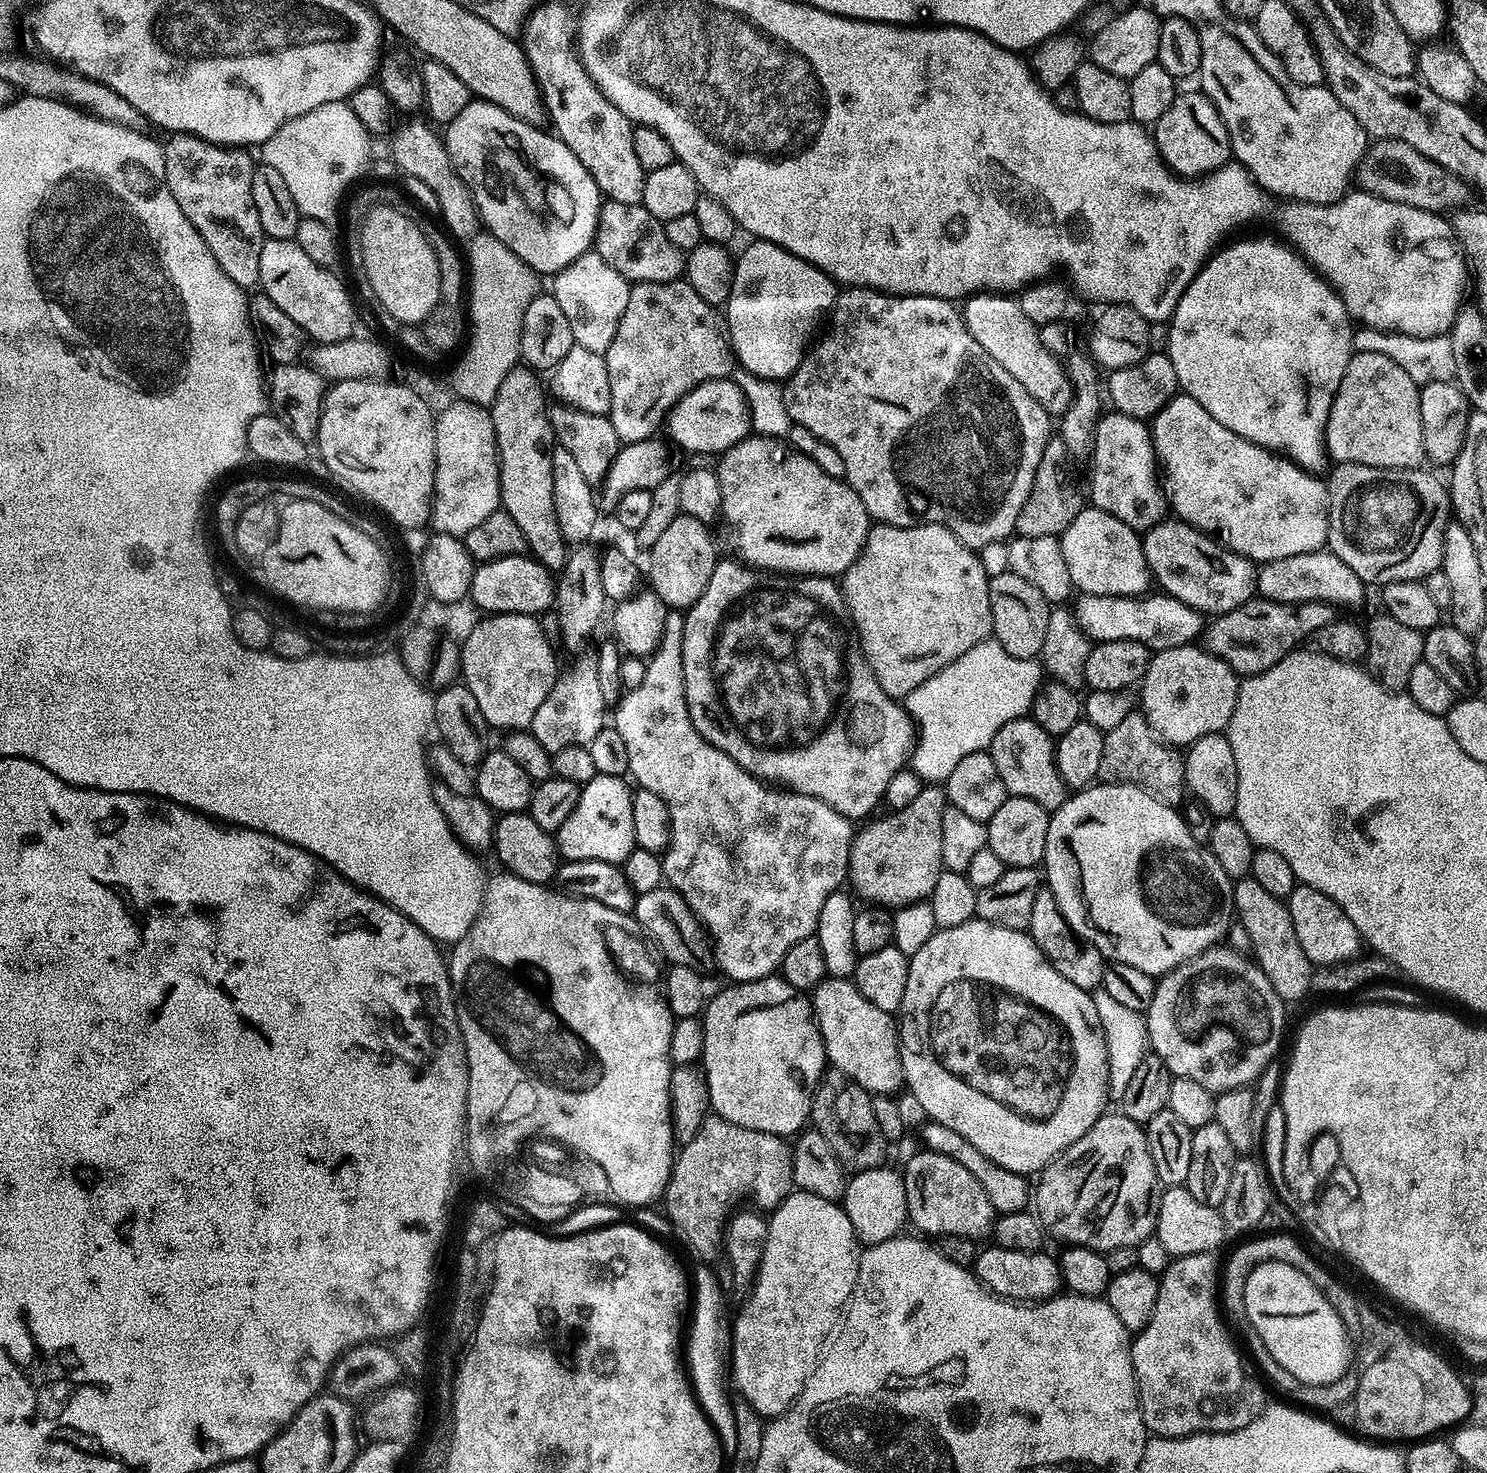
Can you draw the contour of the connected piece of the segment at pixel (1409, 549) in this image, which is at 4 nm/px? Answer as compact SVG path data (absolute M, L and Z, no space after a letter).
M1341 464L1335 465L1336 469L1332 473L1329 471L1326 476L1328 485L1328 543L1327 551L1333 552L1358 578L1364 585L1383 586L1390 582L1406 582L1407 580L1423 581L1424 577L1432 572L1441 571L1444 562L1444 535L1450 523L1450 492L1444 484L1432 472L1424 472L1423 467L1419 468L1375 468L1374 466L1362 466L1361 464Z

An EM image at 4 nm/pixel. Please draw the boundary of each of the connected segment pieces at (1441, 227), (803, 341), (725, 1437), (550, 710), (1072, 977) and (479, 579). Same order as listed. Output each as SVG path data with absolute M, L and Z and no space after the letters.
M1352 190L1342 200L1335 200L1332 204L1303 204L1301 202L1288 202L1283 205L1284 225L1280 232L1285 241L1304 258L1304 263L1309 264L1313 272L1331 286L1342 298L1349 316L1353 321L1359 322L1365 328L1377 328L1383 332L1401 332L1418 338L1430 338L1431 336L1442 336L1452 331L1452 325L1456 323L1462 309L1460 295L1464 292L1464 275L1470 272L1466 257L1460 250L1460 244L1452 232L1452 225L1443 215L1435 212L1427 212L1414 206L1406 206L1402 202L1390 202L1386 198L1371 196L1368 192Z
M753 239L751 243L748 252L737 255L734 260L732 292L726 305L728 338L732 341L732 350L741 369L762 379L784 382L803 362L816 323L831 313L838 295L838 284L821 268L815 268L785 248L779 248L768 240Z
M700 1266L696 1272L694 1284L694 1303L690 1308L692 1333L686 1336L686 1372L690 1377L692 1391L695 1392L700 1408L708 1417L716 1435L720 1438L720 1447L731 1450L736 1444L736 1416L732 1413L732 1404L728 1401L728 1392L724 1389L726 1380L726 1353L730 1348L730 1332L724 1328L724 1300L720 1297L720 1284L711 1272L711 1267Z
M581 655L573 668L568 668L559 673L550 690L546 694L546 702L538 706L538 714L534 714L530 733L545 747L545 750L554 753L566 746L575 744L588 745L598 734L598 730L605 727L606 709L602 702L602 690L598 690L596 677L596 662L590 655Z
M1046 886L1040 887L1038 894L1034 898L1034 910L1030 913L1030 926L1027 933L1032 941L1038 946L1038 950L1066 978L1069 982L1074 982L1082 990L1092 992L1101 987L1104 982L1104 969L1106 967L1106 956L1096 949L1097 945L1092 942L1085 942L1072 931L1072 928L1062 918L1058 910L1058 902L1054 894Z
M528 554L507 556L489 564L480 564L472 574L470 600L473 600L484 614L513 612L523 616L536 616L549 611L555 599L556 585L553 573Z

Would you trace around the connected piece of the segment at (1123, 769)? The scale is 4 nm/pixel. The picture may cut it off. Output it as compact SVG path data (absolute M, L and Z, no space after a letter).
M1133 710L1113 730L1105 733L1102 748L1101 765L1097 779L1105 784L1138 785L1159 799L1173 806L1179 804L1184 795L1183 757L1173 747L1162 743L1153 733L1143 713Z

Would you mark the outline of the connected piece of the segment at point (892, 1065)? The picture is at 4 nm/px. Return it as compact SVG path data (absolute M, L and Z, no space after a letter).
M825 978L810 999L828 1052L828 1064L835 1071L846 1074L869 1094L892 1096L905 1087L898 1024L893 1013L878 1010L874 1002L866 1002L848 978Z

